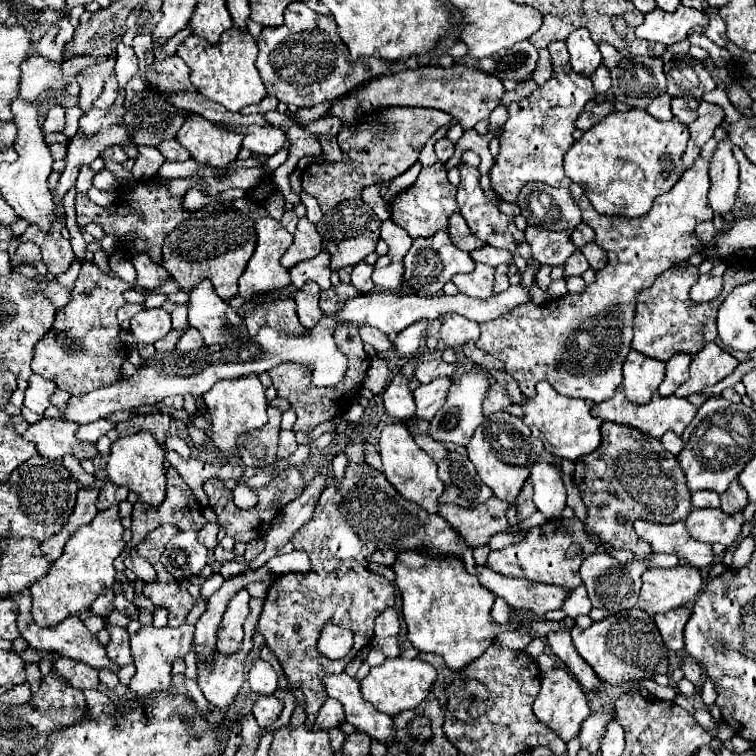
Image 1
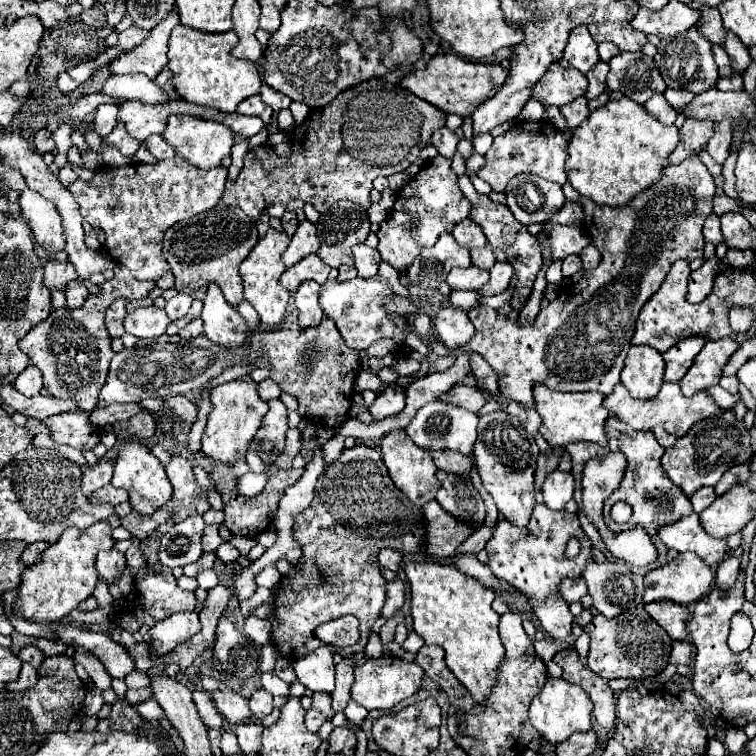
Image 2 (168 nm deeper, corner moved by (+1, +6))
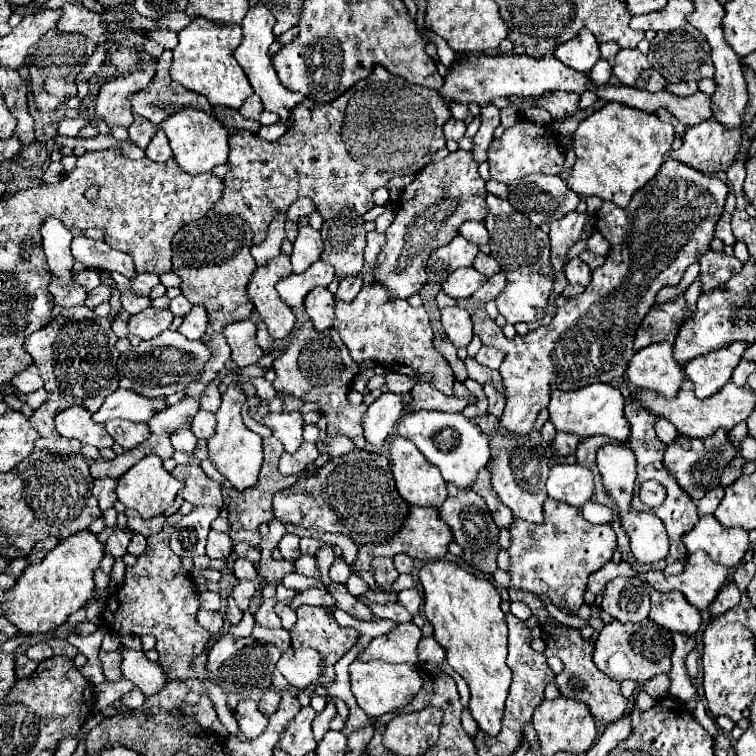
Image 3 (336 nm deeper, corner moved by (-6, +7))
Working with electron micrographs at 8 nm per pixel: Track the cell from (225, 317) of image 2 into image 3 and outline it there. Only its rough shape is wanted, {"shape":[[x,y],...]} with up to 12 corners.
{"shape":[[251,319],[227,323],[223,335],[239,367],[263,355]]}

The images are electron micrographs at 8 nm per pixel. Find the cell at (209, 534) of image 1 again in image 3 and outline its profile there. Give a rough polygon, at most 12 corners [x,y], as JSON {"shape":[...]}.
{"shape":[[211,531],[207,555],[211,559],[227,559],[233,543],[227,533]]}

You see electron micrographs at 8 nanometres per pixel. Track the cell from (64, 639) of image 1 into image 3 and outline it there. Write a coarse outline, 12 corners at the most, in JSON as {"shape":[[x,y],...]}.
{"shape":[[121,649],[121,673],[143,695],[169,679],[143,651]]}

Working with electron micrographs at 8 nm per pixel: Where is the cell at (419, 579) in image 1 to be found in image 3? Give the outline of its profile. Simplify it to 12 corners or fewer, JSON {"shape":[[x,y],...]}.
{"shape":[[453,561],[419,569],[425,617],[501,729],[511,685],[501,597]]}

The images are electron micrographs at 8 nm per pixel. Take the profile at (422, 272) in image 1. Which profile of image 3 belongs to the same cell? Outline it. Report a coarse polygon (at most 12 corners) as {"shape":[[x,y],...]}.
{"shape":[[457,235],[431,253],[427,283],[471,267],[479,247]]}

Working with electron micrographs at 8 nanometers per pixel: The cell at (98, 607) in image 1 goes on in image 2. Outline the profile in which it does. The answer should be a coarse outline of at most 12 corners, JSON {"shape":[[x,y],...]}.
{"shape":[[116,548],[98,552],[96,568],[104,582],[112,584],[126,566]]}

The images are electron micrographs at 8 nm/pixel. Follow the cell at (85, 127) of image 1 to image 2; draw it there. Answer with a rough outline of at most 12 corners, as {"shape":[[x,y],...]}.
{"shape":[[144,74],[110,76],[108,96],[158,104],[166,94]]}

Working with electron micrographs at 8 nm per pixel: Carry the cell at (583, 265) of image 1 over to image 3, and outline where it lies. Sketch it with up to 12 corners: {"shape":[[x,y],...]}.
{"shape":[[579,259],[565,267],[569,283],[587,285],[591,269]]}

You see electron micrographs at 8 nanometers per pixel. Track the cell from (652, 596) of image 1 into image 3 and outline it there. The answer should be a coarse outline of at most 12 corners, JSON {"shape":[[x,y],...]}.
{"shape":[[707,553],[687,555],[685,571],[649,571],[657,591],[677,589],[693,607],[707,609],[725,585],[727,567]]}

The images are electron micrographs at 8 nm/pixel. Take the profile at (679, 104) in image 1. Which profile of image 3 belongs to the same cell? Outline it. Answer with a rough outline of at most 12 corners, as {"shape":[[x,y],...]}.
{"shape":[[695,81],[669,83],[667,91],[689,97],[697,91]]}

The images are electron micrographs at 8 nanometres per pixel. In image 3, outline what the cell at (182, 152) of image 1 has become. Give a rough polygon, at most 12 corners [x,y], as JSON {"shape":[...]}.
{"shape":[[157,129],[145,153],[151,161],[173,159],[167,135]]}

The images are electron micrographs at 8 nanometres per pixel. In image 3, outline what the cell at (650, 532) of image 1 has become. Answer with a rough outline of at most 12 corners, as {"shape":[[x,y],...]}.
{"shape":[[713,515],[699,517],[681,541],[725,567],[749,549],[745,529],[725,529]]}

